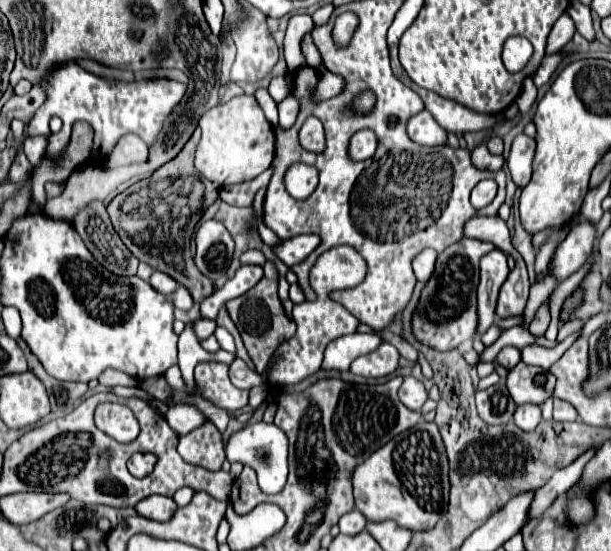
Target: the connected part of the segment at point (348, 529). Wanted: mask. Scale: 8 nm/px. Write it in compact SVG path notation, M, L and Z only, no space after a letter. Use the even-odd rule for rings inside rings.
M350 511L348 515L344 515L342 519L340 519L340 523L338 523L338 527L340 527L340 533L344 533L344 535L358 535L360 531L364 531L366 529L366 519L364 519L364 515L360 513L360 511Z

